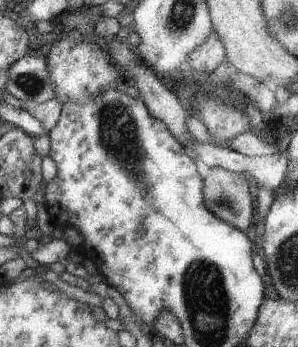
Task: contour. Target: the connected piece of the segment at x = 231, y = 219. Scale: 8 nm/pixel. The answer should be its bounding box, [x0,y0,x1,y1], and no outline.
[203,167,252,230]

